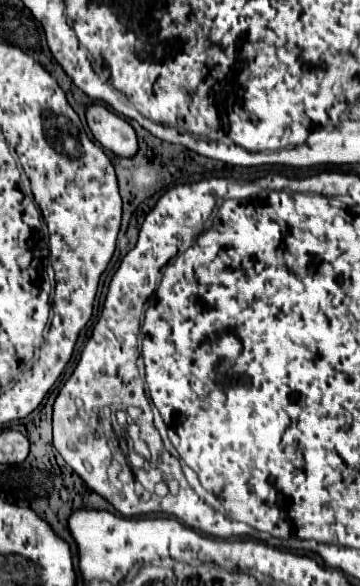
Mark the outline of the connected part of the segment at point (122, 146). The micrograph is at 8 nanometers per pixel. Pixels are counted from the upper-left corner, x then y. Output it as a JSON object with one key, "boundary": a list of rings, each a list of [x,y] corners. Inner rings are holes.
{"boundary":[[[92,105],[86,111],[88,127],[94,139],[118,157],[132,159],[138,153],[138,137],[132,125],[104,105]]]}

